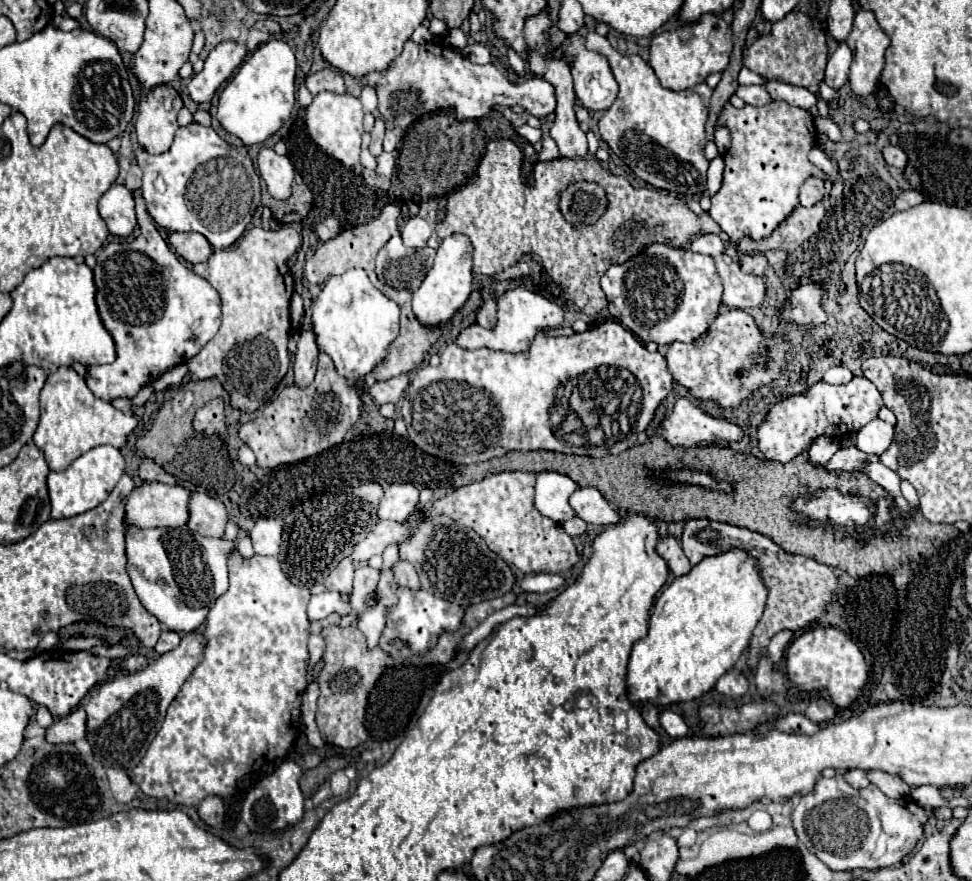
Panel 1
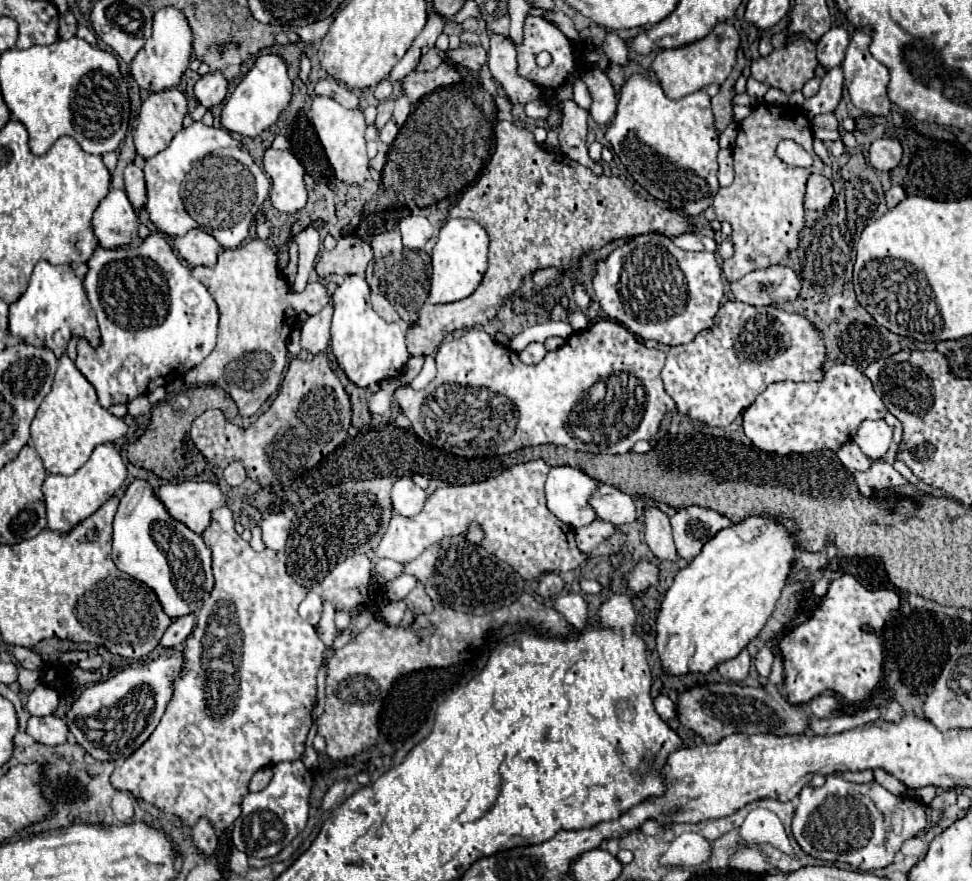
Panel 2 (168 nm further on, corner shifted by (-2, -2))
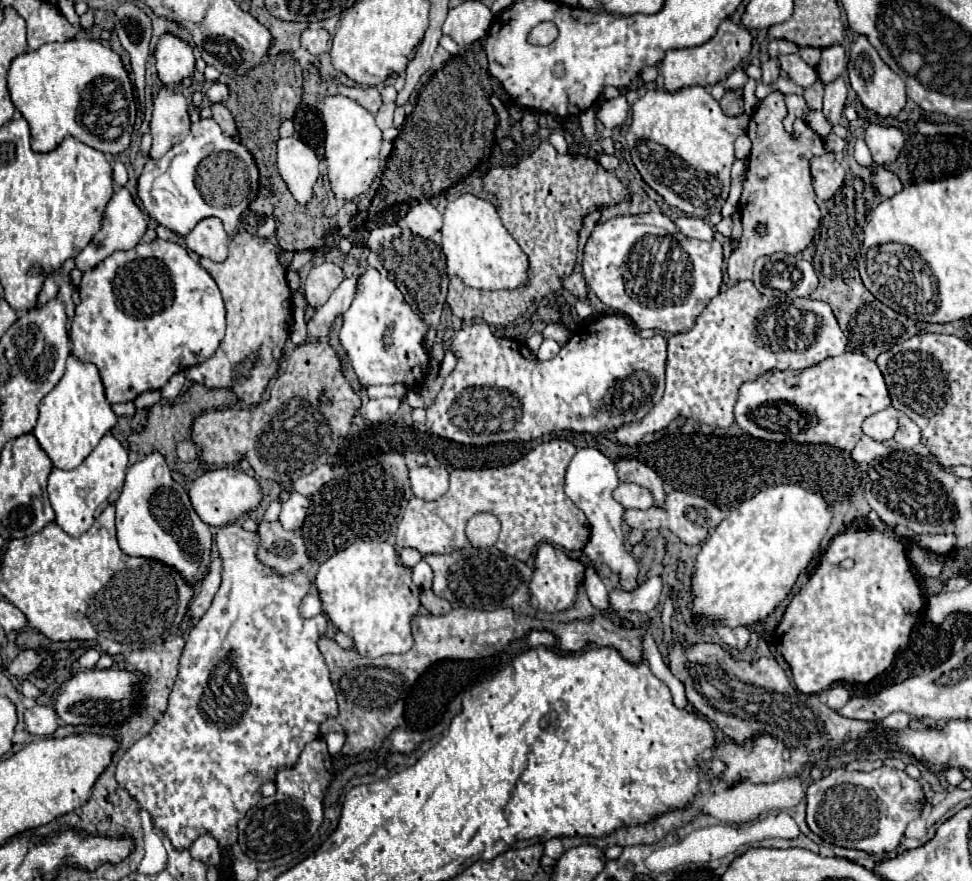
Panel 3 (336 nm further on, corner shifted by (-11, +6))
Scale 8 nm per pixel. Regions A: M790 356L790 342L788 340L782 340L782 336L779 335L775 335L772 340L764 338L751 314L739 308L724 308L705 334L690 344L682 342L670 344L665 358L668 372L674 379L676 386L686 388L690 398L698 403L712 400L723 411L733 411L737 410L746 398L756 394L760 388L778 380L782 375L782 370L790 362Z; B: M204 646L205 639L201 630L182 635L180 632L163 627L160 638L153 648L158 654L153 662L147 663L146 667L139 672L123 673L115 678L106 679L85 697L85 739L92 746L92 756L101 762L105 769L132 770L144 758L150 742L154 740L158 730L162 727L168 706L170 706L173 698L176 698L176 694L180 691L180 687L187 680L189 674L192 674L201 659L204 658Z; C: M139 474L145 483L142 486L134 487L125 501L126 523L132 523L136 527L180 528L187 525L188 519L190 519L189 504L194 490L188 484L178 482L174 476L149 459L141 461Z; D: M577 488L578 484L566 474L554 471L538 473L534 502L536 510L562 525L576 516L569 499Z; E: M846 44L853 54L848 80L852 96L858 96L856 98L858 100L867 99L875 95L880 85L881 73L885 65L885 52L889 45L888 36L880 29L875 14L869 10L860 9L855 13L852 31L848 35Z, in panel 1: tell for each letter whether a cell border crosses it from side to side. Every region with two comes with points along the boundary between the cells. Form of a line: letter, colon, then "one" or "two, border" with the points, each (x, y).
A: one
B: two, border (183, 635), (172, 649), (158, 655)
C: two, border (145, 482), (153, 480), (170, 484), (178, 482)
D: one
E: one

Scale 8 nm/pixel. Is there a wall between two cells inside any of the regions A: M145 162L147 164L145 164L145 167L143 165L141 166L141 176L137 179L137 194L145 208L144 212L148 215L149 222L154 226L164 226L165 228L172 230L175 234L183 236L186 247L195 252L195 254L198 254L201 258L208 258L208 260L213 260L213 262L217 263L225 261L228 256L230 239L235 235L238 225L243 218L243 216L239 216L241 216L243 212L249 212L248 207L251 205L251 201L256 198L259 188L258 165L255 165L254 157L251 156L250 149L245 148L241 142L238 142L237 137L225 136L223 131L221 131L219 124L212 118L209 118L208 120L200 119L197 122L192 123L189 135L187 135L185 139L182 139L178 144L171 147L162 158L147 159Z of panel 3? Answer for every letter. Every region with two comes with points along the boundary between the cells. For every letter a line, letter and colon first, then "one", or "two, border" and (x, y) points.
A: two, border (184, 237), (203, 217), (212, 215), (220, 221), (230, 238)

